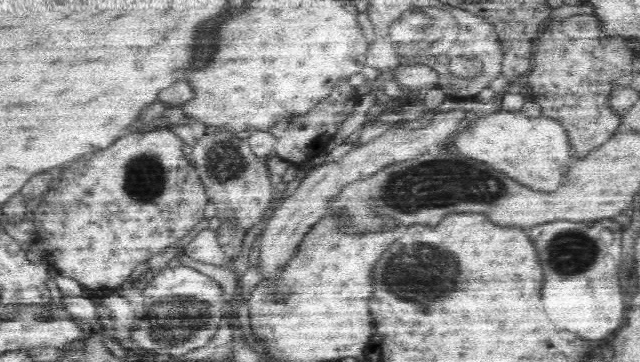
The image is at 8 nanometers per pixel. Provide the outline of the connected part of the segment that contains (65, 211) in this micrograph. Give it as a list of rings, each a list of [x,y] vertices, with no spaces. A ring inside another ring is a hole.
[[[157,127],[155,130],[148,132],[131,129],[131,132],[127,136],[117,138],[111,146],[101,148],[101,150],[97,150],[93,154],[85,154],[85,156],[73,160],[73,166],[71,166],[73,170],[63,170],[61,172],[61,180],[55,180],[59,186],[55,186],[55,188],[53,186],[50,187],[51,194],[55,194],[55,196],[43,196],[39,209],[35,213],[32,213],[32,220],[35,227],[34,241],[43,243],[43,248],[45,248],[44,259],[53,264],[53,267],[57,269],[59,274],[75,279],[79,285],[87,287],[90,290],[99,288],[116,289],[123,285],[123,282],[129,278],[131,270],[139,262],[145,262],[151,254],[159,252],[161,248],[167,248],[169,244],[173,245],[177,241],[175,238],[180,239],[188,234],[190,230],[193,230],[209,214],[209,199],[205,196],[201,181],[199,181],[197,174],[193,172],[193,167],[189,166],[186,152],[187,150],[182,146],[179,137],[171,131],[171,128]],[[87,258],[121,258],[121,260],[87,260]]]

